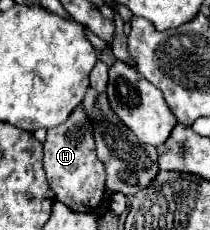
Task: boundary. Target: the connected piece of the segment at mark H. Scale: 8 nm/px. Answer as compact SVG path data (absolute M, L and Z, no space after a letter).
M74 108L68 120L48 130L44 142L44 170L48 184L56 194L56 200L64 202L74 212L98 212L106 192L106 170L96 156L96 144L92 138L94 124L84 108Z

